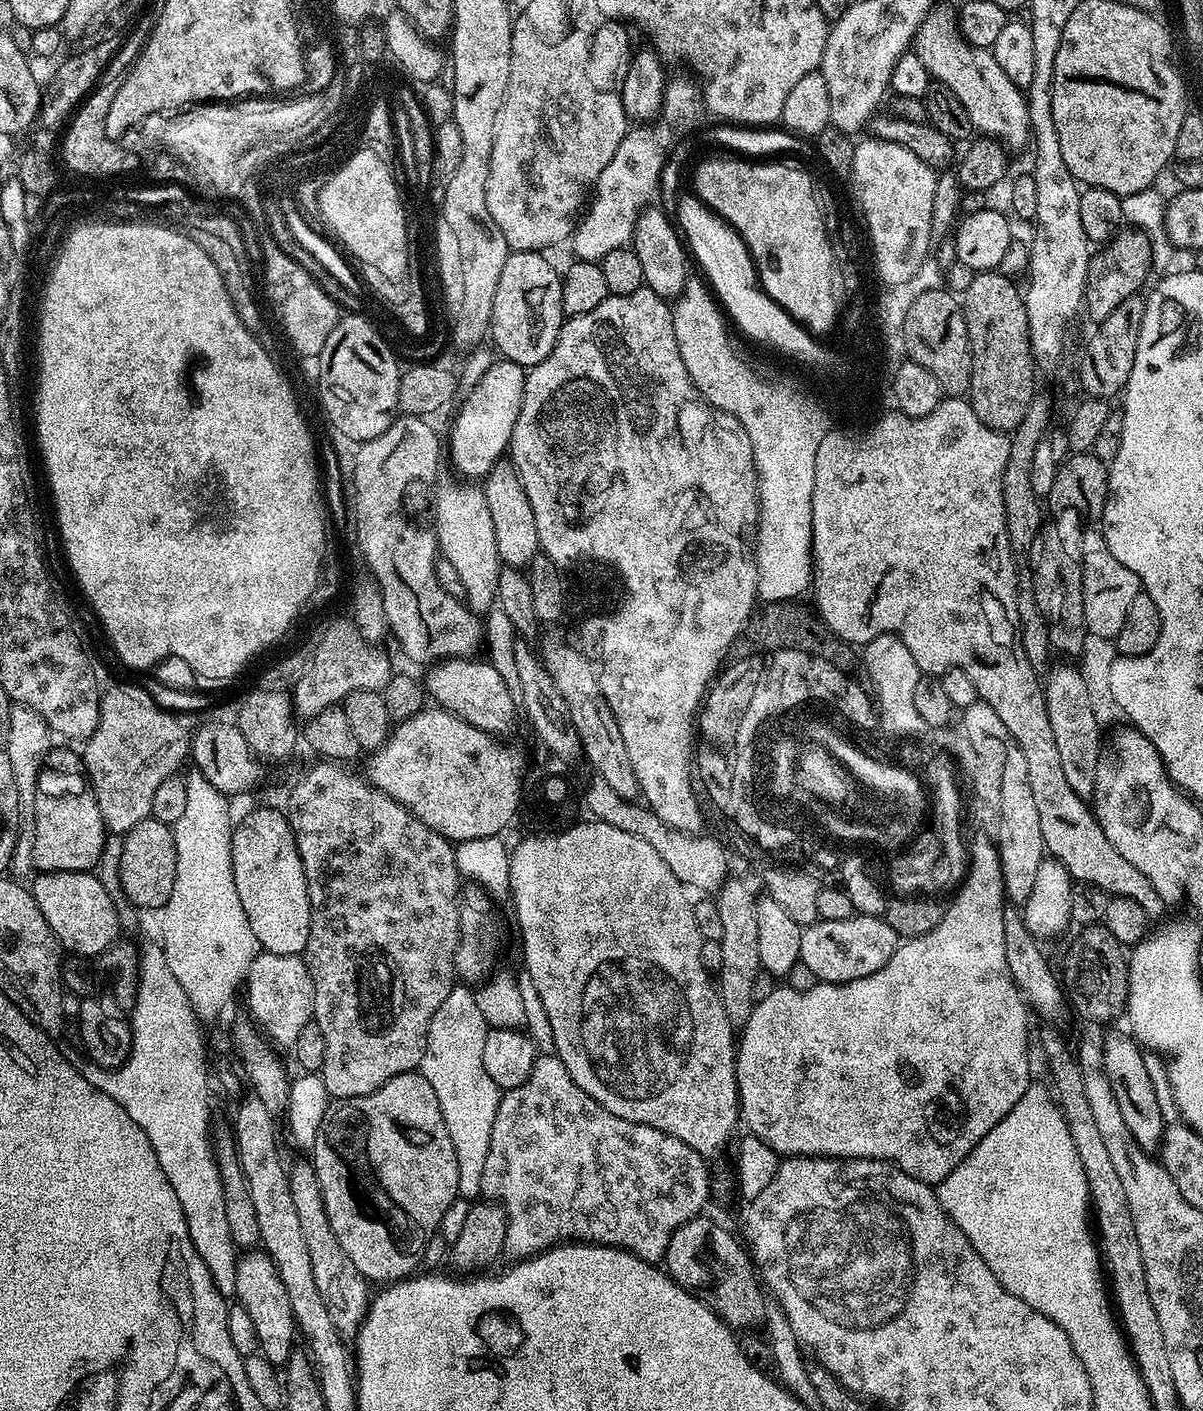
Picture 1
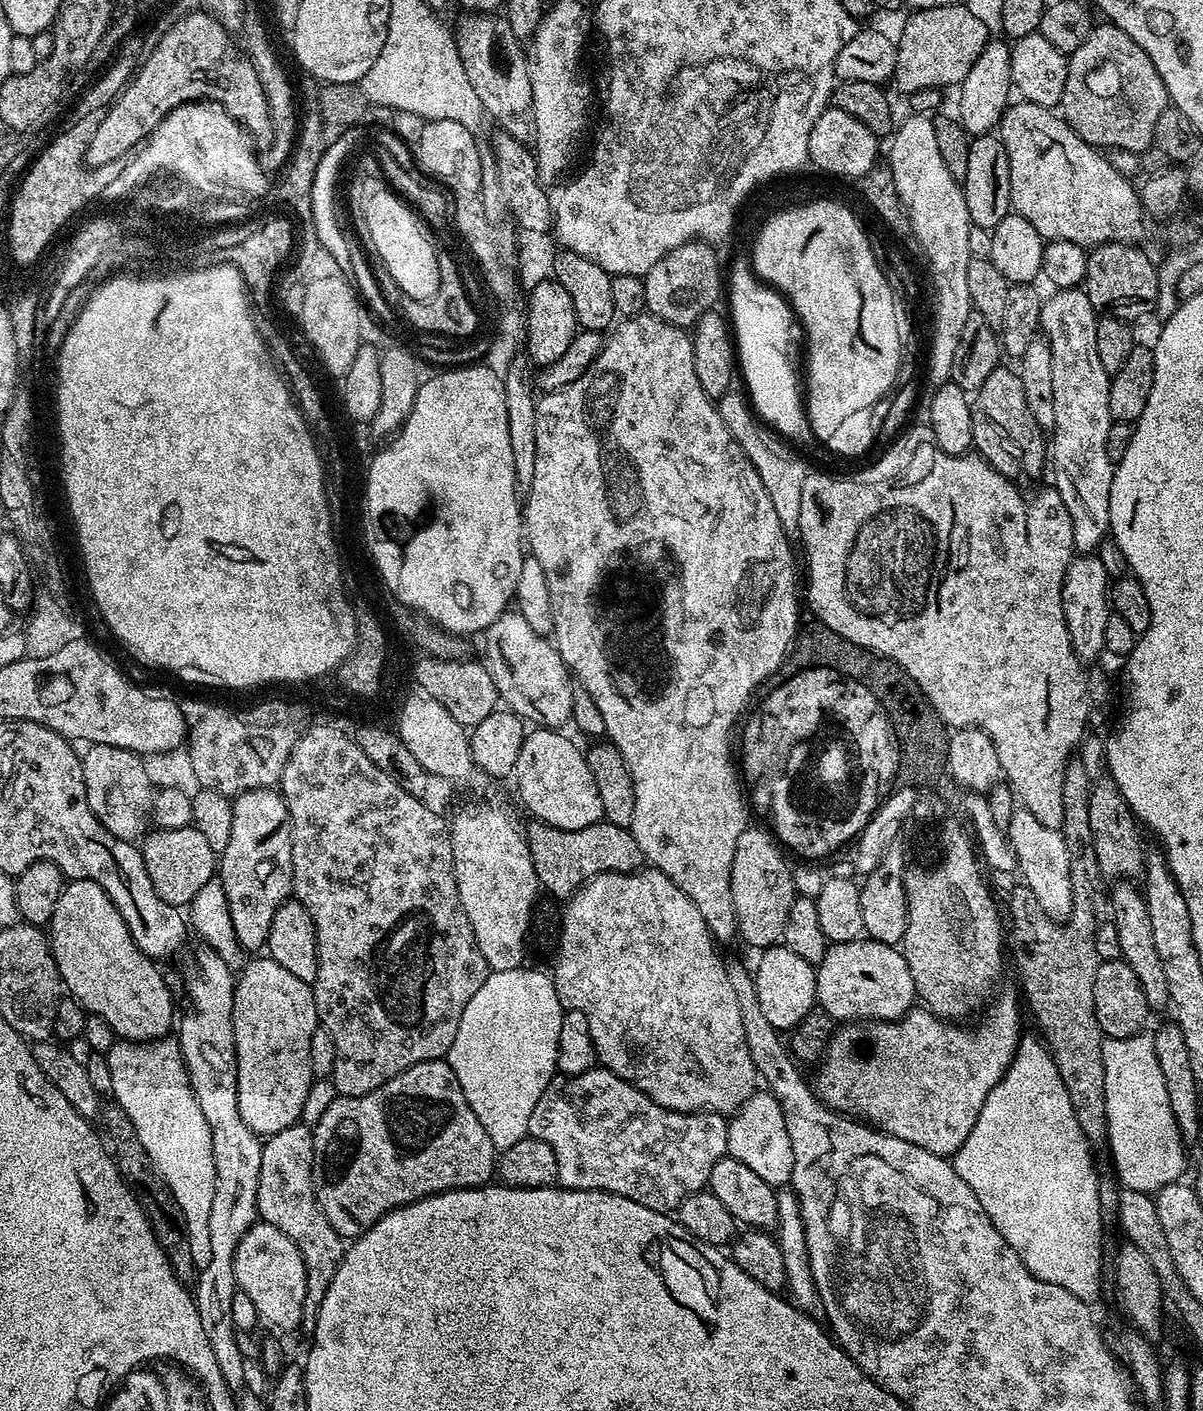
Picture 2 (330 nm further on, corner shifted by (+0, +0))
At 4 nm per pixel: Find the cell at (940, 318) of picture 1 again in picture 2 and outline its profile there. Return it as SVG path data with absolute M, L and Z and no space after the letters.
M1007 366L994 369L974 393L971 405L972 442L984 461L1010 480L1038 475L1040 467L1046 464L1046 432L1034 422L1034 414L1026 406L1026 390L1022 390L1019 371L1011 372Z

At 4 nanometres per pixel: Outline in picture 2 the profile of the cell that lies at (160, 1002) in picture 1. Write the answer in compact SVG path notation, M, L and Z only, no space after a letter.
M161 1038L158 1040L120 1040L106 1054L108 1060L108 1080L112 1083L112 1092L115 1103L124 1108L126 1114L129 1115L133 1123L134 1130L142 1146L146 1148L146 1153L150 1156L150 1161L157 1168L158 1174L166 1182L166 1186L170 1188L171 1194L174 1196L174 1202L178 1204L181 1210L183 1223L182 1231L188 1237L190 1244L190 1253L197 1269L202 1269L210 1262L210 1205L214 1203L214 1182L216 1175L214 1174L214 1146L210 1138L210 1126L206 1126L206 1117L202 1114L202 1106L198 1106L198 1098L194 1094L194 1090L188 1081L188 1071L184 1065L184 1056L180 1053L180 1042L176 1038Z

